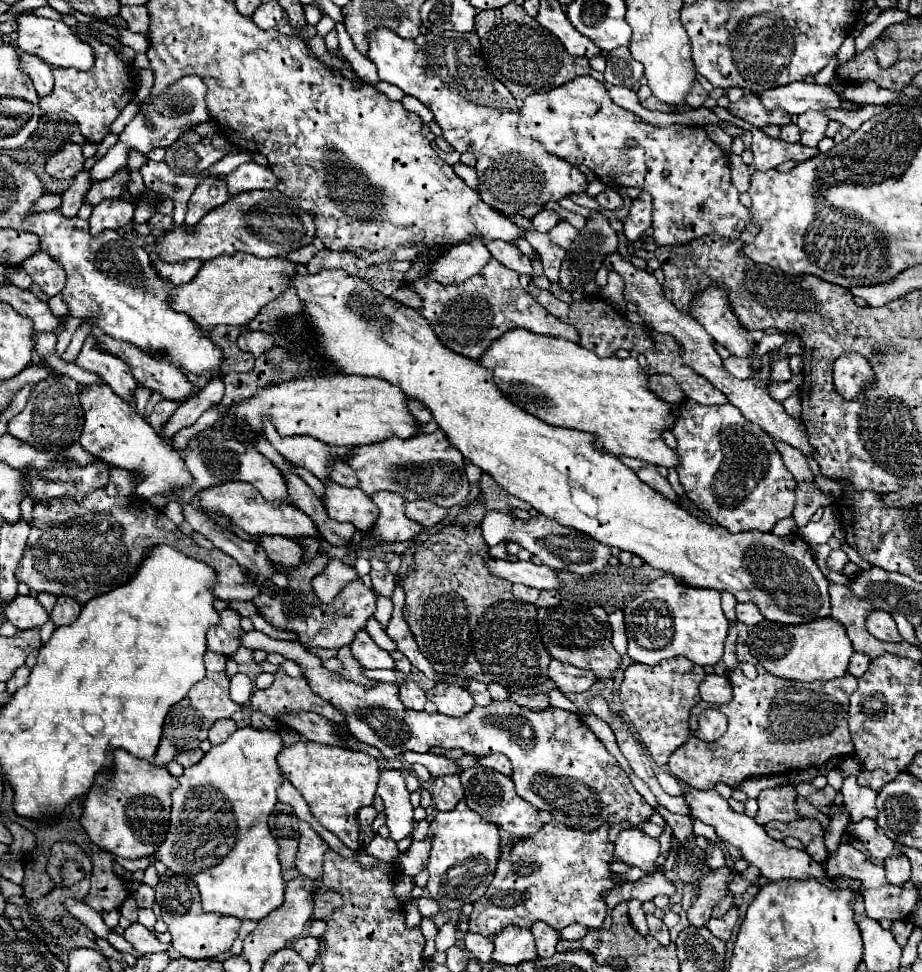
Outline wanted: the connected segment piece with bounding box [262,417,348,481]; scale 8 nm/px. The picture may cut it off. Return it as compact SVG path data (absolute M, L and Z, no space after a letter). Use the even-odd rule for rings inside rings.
M268 417L264 419L262 433L274 445L274 449L282 453L282 457L286 457L292 465L306 467L320 481L326 481L330 477L330 461L344 459L348 453L346 447L330 447L322 441L316 441L314 437L280 437Z

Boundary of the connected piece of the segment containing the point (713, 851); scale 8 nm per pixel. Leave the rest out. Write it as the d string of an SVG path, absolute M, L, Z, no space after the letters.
M710 845L706 849L706 855L708 855L706 863L708 863L710 869L720 869L720 867L726 865L726 855L724 855L724 851L718 845Z

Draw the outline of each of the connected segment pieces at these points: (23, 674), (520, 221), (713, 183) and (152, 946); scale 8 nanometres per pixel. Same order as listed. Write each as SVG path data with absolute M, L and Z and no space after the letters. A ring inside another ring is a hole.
M22 665L20 669L16 669L16 673L12 675L12 679L6 683L6 693L8 693L8 697L12 697L18 687L22 687L22 685L28 683L28 675L30 675L30 669L28 669L28 667Z
M508 217L512 223L520 225L524 229L524 237L526 241L538 251L538 255L542 257L542 265L544 265L544 275L554 283L558 285L558 275L560 275L560 265L566 257L566 251L554 243L548 241L548 235L546 233L538 233L532 229L530 225L530 219L526 217Z
M590 75L576 77L576 79L568 81L568 85L560 85L560 89L552 89L552 91L548 91L548 93L534 93L532 97L526 97L526 99L524 99L524 105L522 105L522 109L520 109L518 131L520 131L522 135L526 135L526 137L536 137L538 141L544 143L544 147L546 147L550 153L556 153L558 157L564 157L568 163L572 163L572 165L586 165L590 171L596 173L598 179L602 179L604 185L610 185L610 187L638 187L638 189L648 191L648 193L652 195L652 199L654 199L652 229L654 229L654 241L656 241L658 245L688 243L688 241L692 241L692 239L696 239L696 237L704 237L704 235L710 235L710 233L716 233L716 235L720 235L720 237L736 239L736 237L746 229L746 225L750 223L750 211L740 203L740 199L738 199L740 193L738 193L738 189L736 189L736 187L732 185L732 181L730 181L728 157L720 151L720 147L716 147L714 141L710 141L710 139L706 137L706 133L704 133L700 127L688 127L688 133L680 133L676 125L666 127L666 129L654 127L654 125L650 125L650 123L646 125L646 123L644 123L640 117L636 117L634 113L618 107L618 105L610 99L610 95L608 95L608 91L604 89L604 85L602 85L600 81L596 81L594 77L590 77ZM628 139L634 139L636 145L630 147L630 145L628 145ZM664 171L670 171L670 175L664 177Z
M132 923L128 927L128 931L124 931L124 937L128 939L128 943L135 950L142 954L156 953L156 951L166 951L168 947L164 943L160 943L156 939L156 935L152 931L148 931L144 925L140 923Z

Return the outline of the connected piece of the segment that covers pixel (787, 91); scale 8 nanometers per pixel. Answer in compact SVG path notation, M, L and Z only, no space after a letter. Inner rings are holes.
M796 81L792 85L782 85L780 89L768 89L768 93L760 93L760 103L766 109L784 109L790 115L800 115L808 109L858 109L850 101L842 101L838 93L834 93L832 87L822 87L816 83Z

